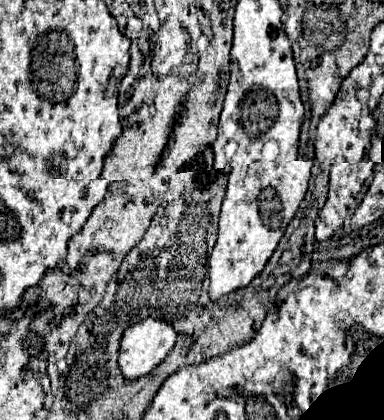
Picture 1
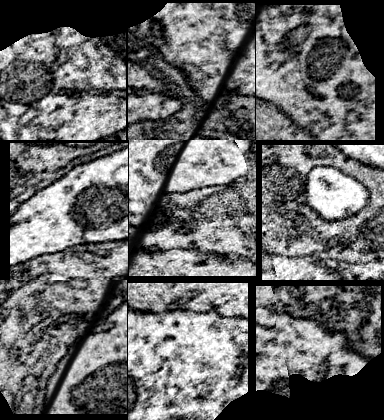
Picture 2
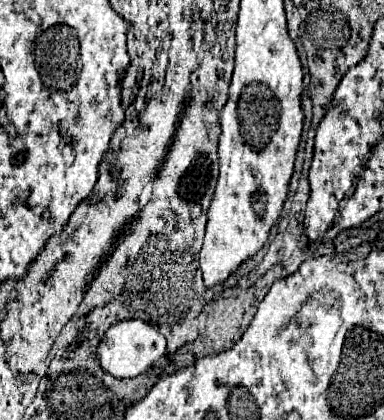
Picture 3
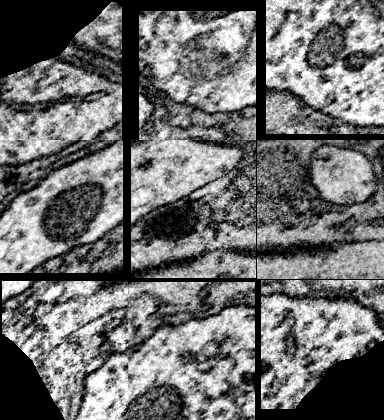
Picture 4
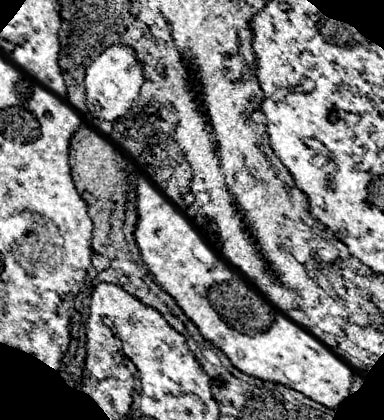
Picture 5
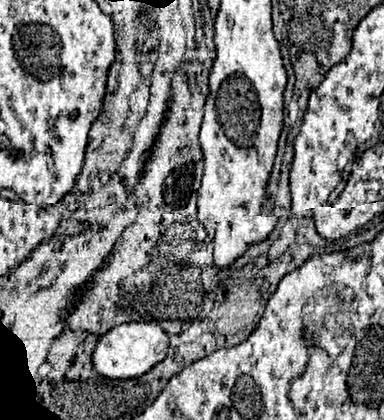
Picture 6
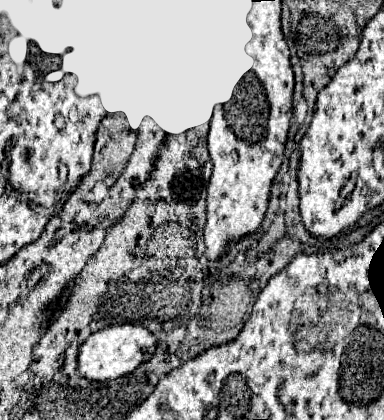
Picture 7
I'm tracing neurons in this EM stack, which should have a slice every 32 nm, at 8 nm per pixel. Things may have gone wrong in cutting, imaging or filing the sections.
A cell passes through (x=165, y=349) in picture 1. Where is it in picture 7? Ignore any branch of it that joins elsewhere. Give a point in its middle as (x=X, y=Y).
(x=117, y=351)

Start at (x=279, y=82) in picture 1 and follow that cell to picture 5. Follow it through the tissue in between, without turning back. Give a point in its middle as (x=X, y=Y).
(x=230, y=299)

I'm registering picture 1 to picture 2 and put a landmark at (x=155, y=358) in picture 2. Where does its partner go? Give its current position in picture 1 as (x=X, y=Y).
(x=65, y=131)

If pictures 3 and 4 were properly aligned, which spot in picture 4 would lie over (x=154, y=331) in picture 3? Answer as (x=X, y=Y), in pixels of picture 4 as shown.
(x=311, y=164)

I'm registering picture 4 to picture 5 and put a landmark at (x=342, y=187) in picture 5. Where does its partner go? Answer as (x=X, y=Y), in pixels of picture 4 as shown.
(x=177, y=366)

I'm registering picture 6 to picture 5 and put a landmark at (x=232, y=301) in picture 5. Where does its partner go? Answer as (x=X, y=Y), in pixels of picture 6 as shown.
(x=243, y=124)

